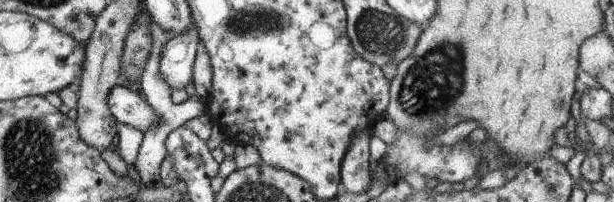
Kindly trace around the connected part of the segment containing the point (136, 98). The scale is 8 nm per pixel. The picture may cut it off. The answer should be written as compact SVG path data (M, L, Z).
M113 85L107 93L106 103L111 116L117 123L136 128L142 134L158 123L156 114L145 102L141 93L133 92L125 86Z

